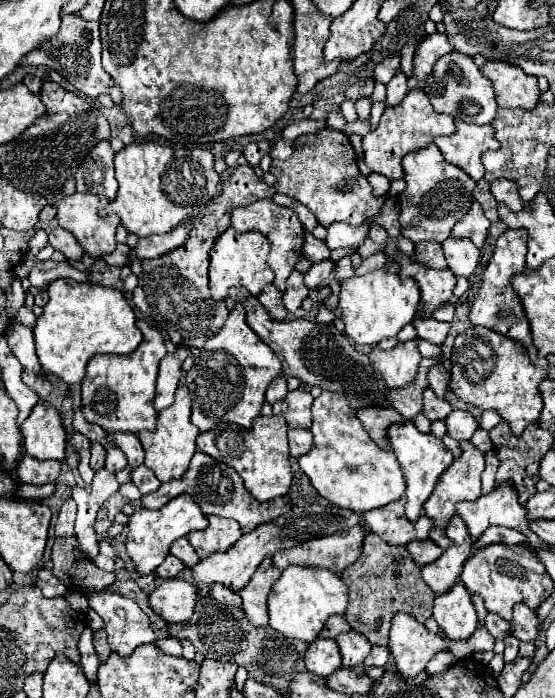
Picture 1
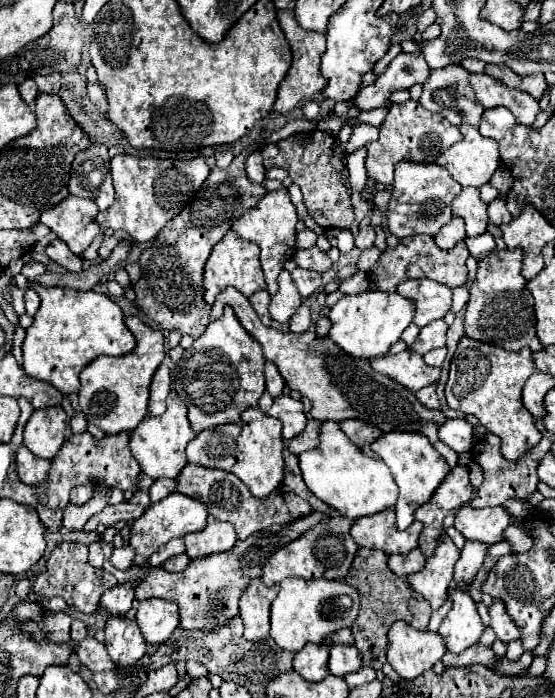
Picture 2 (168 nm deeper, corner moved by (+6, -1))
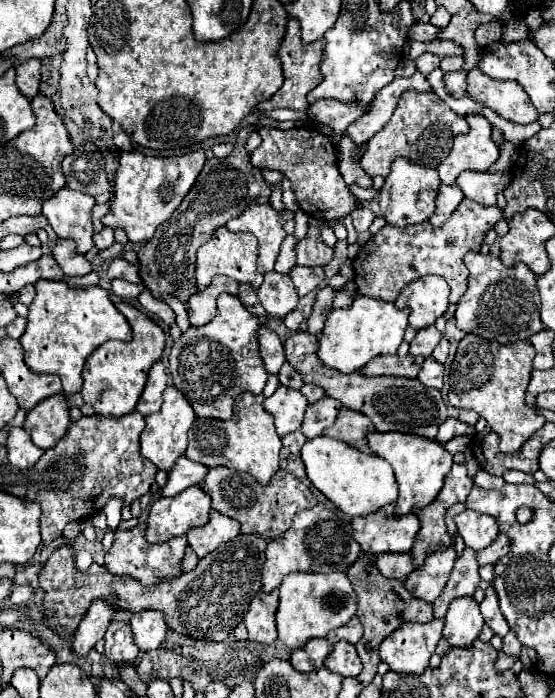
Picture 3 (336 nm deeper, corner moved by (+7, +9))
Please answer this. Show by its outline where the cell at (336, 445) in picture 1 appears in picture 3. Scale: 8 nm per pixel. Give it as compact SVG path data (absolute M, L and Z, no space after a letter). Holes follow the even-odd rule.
M318 436L314 440L308 440L302 446L302 460L310 482L328 500L332 500L342 512L346 512L352 518L372 514L378 508L396 502L398 498L398 484L394 478L394 470L384 458L376 454L364 454L360 450L352 450L352 446L336 438L332 440L328 436ZM320 460L328 460L328 462L320 462Z

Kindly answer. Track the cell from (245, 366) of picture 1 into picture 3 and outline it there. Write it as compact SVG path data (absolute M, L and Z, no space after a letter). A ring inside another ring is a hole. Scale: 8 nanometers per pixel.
M220 294L218 314L212 322L188 328L170 352L170 374L174 386L188 398L198 418L232 418L234 398L242 392L260 394L268 372L258 350L258 318L244 310L242 302L230 294Z

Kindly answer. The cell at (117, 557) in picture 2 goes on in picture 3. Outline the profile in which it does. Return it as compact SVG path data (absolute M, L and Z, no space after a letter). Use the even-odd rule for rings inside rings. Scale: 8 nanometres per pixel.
M141 523L130 530L116 530L114 536L114 544L112 548L106 552L106 568L112 574L126 574L126 576L134 576L138 578L142 584L150 586L154 582L158 582L158 576L180 576L180 560L184 556L184 548L186 548L186 536L176 536L168 542L162 544L150 544L145 539L147 523Z

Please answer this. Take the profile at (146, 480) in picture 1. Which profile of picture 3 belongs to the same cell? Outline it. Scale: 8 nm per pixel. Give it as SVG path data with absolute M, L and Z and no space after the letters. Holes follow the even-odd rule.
M180 456L178 462L172 466L172 470L168 470L166 486L160 490L162 496L176 496L178 492L182 492L194 484L202 484L206 470L208 470L206 466L196 464L196 462L188 460L186 456Z

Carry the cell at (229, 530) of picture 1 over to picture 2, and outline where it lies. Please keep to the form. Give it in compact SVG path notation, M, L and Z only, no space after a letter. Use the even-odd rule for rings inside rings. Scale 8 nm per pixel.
M209 516L209 524L205 530L197 534L189 534L183 540L187 546L187 556L195 560L195 558L205 558L233 548L237 542L237 534L231 524L219 522L217 518Z

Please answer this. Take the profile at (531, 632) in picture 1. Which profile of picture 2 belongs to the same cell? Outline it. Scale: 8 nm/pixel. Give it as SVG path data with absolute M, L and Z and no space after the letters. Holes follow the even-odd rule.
M493 600L493 604L489 606L489 616L491 616L491 622L489 626L493 628L493 632L497 634L499 640L503 642L511 642L511 640L519 640L519 630L517 626L513 624L513 620L509 620L509 614L505 612L505 604L501 600Z

